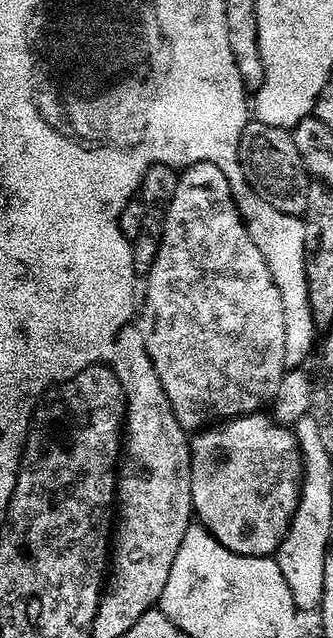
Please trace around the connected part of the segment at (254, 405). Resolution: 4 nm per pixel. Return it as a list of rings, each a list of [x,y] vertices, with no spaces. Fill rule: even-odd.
[[[200,162],[188,167],[181,174],[179,192],[175,200],[164,211],[165,231],[157,260],[147,272],[149,283],[145,286],[145,307],[141,310],[139,328],[143,332],[143,340],[147,340],[147,352],[151,352],[151,364],[155,364],[155,372],[159,372],[159,380],[163,380],[163,390],[167,392],[167,400],[171,400],[175,416],[186,432],[200,432],[222,420],[246,418],[249,414],[264,411],[277,397],[280,385],[287,373],[284,360],[286,351],[286,325],[283,324],[283,296],[279,296],[279,288],[271,276],[271,268],[267,268],[267,260],[262,252],[255,248],[237,202],[233,199],[233,189],[219,168],[210,162]]]

